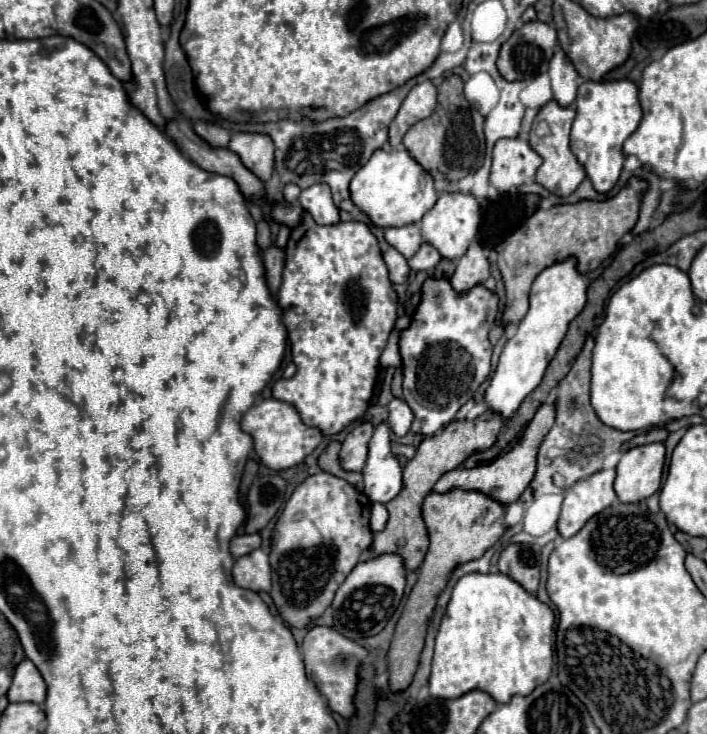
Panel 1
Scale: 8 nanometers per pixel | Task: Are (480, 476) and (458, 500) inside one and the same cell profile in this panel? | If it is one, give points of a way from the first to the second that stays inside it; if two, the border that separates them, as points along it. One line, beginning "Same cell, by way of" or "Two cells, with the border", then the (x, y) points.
Two cells, with the border (432, 492), (445, 494), (455, 489), (475, 490), (479, 491), (479, 493), (487, 494), (487, 497), (490, 497), (493, 501), (498, 501), (506, 508)

